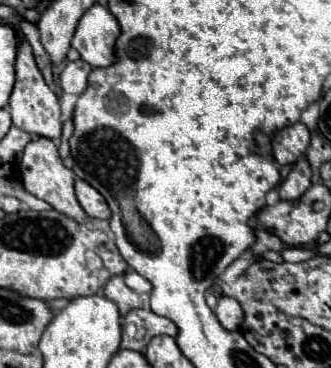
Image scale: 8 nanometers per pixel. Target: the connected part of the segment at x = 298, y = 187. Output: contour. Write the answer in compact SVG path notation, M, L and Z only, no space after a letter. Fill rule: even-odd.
M299 159L293 165L287 179L281 183L279 195L281 199L299 199L299 195L303 195L303 191L307 191L309 185L311 185L311 165L307 159Z

